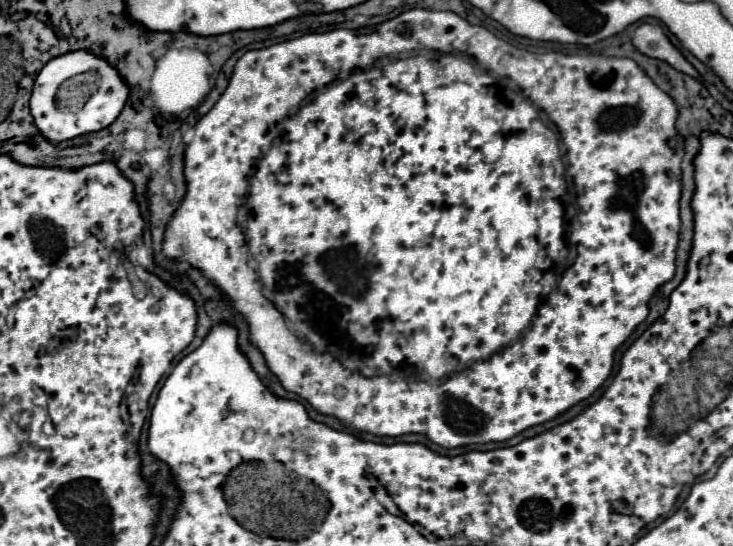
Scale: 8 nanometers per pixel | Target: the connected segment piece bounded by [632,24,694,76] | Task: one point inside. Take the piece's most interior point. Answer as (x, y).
(649, 39)

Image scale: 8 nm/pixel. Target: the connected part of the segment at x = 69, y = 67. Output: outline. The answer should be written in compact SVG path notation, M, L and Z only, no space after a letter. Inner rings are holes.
M74 50L70 54L62 54L58 58L52 58L36 76L34 90L30 98L30 112L34 116L34 122L38 130L50 140L50 142L64 142L74 136L96 132L106 126L110 126L118 114L122 112L126 100L128 100L130 88L122 78L118 78L118 70L110 66L110 62L102 62L102 58L94 58L88 50ZM96 74L96 90L94 86L80 86L80 96L72 96L72 88L66 86L66 82L74 76L92 76Z

